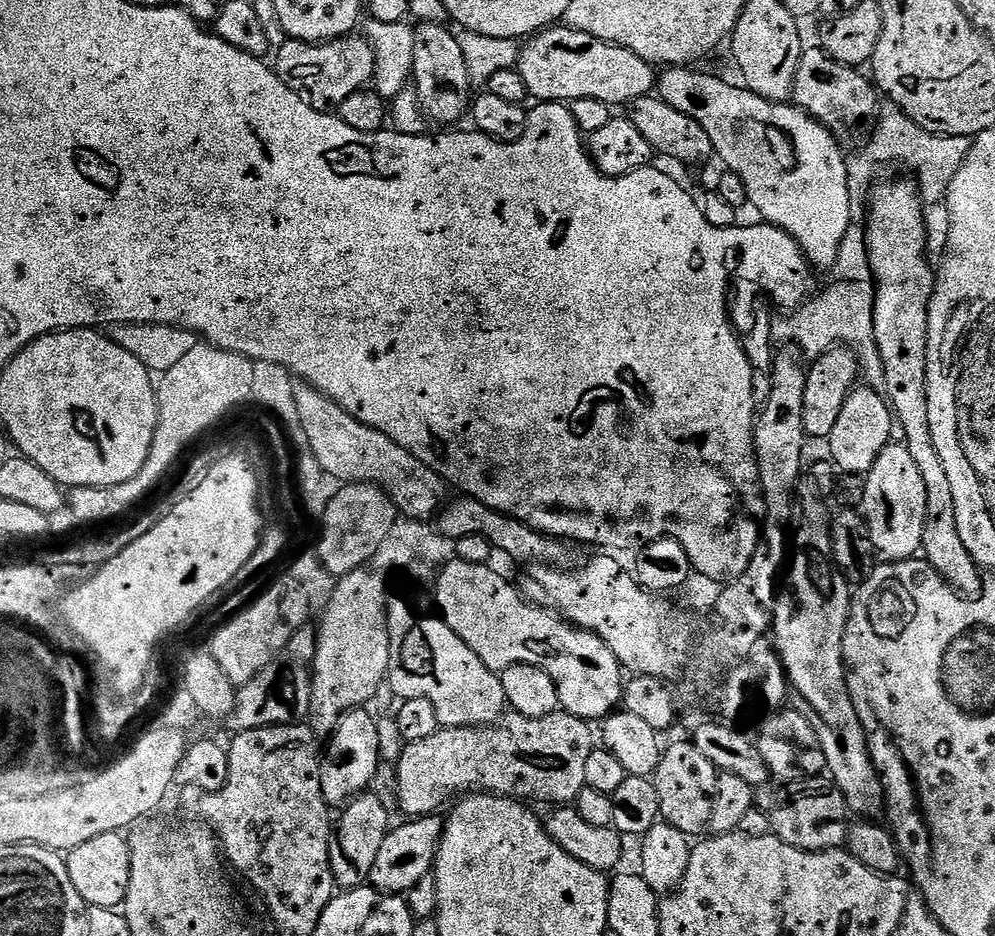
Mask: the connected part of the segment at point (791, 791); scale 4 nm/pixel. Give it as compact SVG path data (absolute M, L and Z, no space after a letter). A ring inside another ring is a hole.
M823 775L794 780L777 787L774 806L767 814L772 823L772 836L789 848L806 850L810 854L828 854L843 849L848 843L848 803L842 790L838 790L838 786Z

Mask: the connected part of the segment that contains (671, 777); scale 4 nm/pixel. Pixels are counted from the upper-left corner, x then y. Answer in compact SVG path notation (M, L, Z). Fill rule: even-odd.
M680 740L663 749L658 762L658 770L654 783L658 790L658 806L660 820L665 824L682 830L690 838L699 837L709 831L710 814L714 810L714 790L718 770L710 762L710 758L702 755L695 742L688 744Z

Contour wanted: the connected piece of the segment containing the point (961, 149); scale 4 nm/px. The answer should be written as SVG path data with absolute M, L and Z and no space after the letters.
M883 92L875 93L875 107L858 126L847 131L847 189L850 192L853 219L861 219L867 211L868 193L875 185L874 170L884 164L898 162L912 171L921 197L927 202L940 203L947 197L950 182L961 168L971 150L971 139L966 136L940 136L926 131L915 123L896 103L886 100Z

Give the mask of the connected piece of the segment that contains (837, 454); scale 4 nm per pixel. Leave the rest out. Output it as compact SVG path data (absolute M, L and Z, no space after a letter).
M857 386L846 398L846 406L842 406L842 414L834 425L832 433L826 437L830 458L836 463L841 473L866 474L874 466L878 454L893 439L894 413L885 397L880 396L875 387Z

